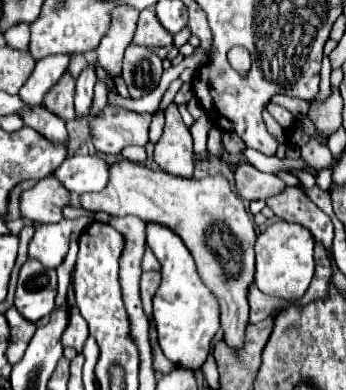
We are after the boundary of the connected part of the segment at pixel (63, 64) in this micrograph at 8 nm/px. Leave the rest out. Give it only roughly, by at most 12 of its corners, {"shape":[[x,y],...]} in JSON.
{"shape":[[70,54],[38,60],[19,90],[28,104],[42,103],[66,72]]}

